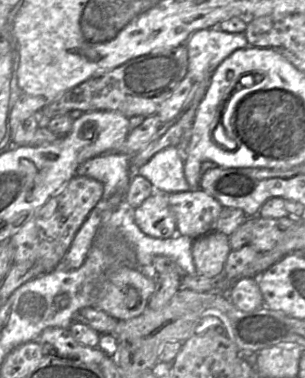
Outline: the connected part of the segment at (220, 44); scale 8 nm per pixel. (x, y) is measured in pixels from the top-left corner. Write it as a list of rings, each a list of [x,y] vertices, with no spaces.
[[[219,27],[194,32],[187,40],[188,77],[207,79],[234,51],[248,47],[244,33],[227,33]]]

